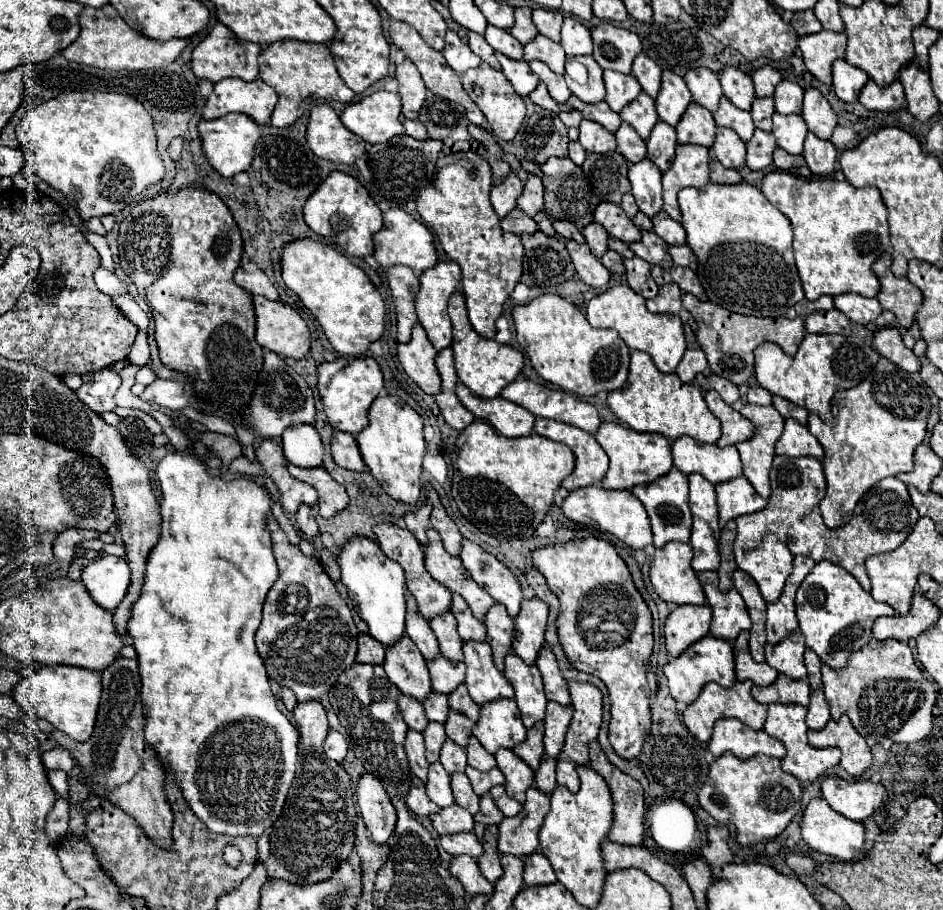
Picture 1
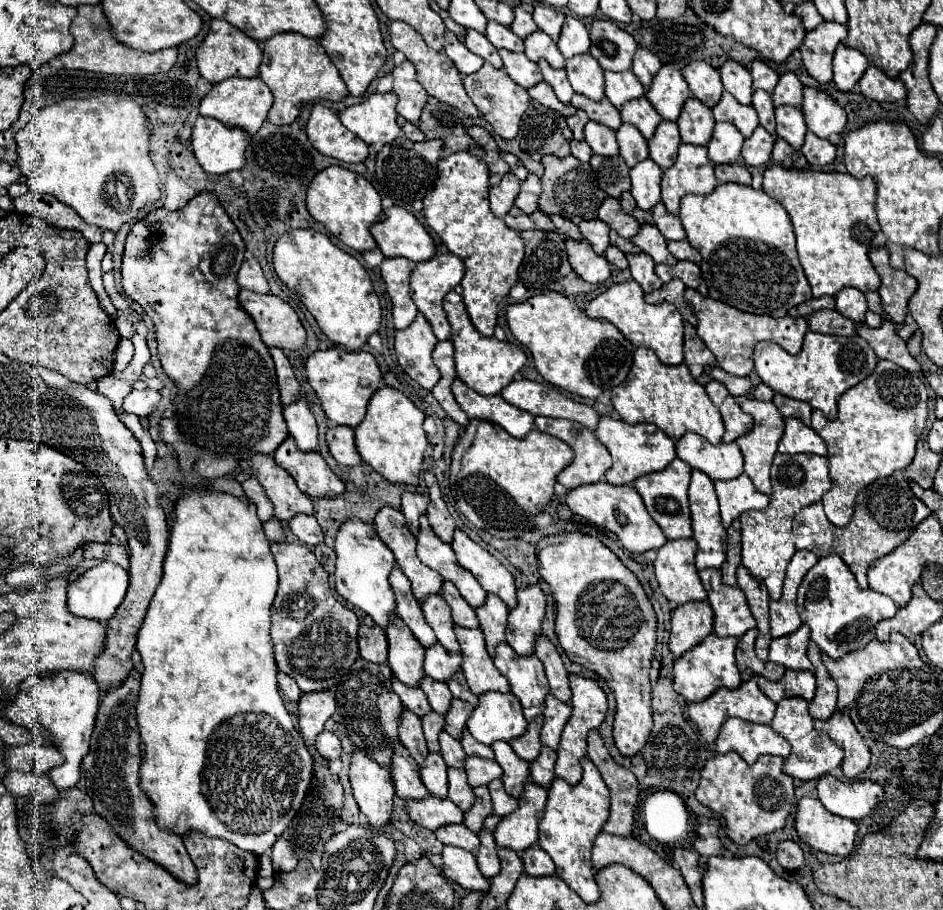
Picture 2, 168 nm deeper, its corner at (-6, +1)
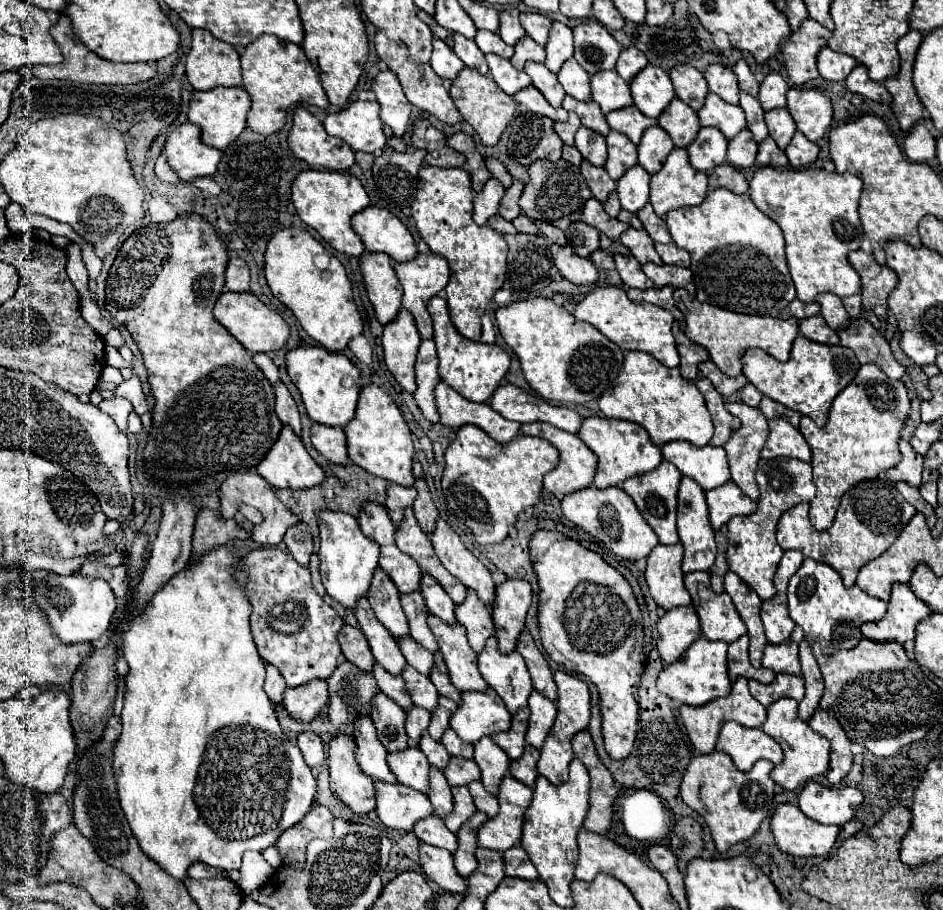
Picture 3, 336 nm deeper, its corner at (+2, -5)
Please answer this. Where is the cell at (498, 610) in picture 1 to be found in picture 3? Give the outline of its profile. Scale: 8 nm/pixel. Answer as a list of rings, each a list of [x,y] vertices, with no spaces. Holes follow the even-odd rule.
[[[467,591],[467,597],[463,603],[455,605],[455,617],[457,623],[461,623],[467,629],[469,645],[475,653],[481,653],[485,641],[493,635],[493,621],[489,607],[477,597],[475,591]]]

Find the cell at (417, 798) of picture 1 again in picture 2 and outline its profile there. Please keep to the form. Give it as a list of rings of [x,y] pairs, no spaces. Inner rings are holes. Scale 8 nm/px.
[[[395,745],[395,759],[391,767],[391,777],[395,783],[397,797],[401,799],[427,799],[431,793],[419,777],[419,765],[411,759],[409,751],[403,745]]]

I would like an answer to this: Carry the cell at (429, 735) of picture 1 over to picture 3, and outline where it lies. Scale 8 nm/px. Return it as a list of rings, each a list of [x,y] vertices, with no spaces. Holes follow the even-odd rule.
[[[411,707],[405,711],[407,713],[407,723],[405,723],[405,731],[407,731],[407,743],[409,747],[417,747],[419,743],[419,737],[421,733],[427,729],[429,725],[429,717],[431,713],[427,709],[421,709],[421,707]]]

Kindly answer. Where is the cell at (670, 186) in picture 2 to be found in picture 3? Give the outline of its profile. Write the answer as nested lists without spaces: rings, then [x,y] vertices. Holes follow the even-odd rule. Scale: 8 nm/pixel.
[[[675,147],[669,153],[667,161],[663,163],[663,169],[651,177],[651,199],[649,199],[649,203],[653,205],[653,209],[659,217],[665,217],[667,211],[699,205],[699,203],[703,203],[705,197],[707,197],[707,173],[695,171],[689,165],[687,151]]]

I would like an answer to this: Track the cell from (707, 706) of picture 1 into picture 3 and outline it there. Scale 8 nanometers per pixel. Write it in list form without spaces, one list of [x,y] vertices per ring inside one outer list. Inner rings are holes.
[[[739,677],[731,689],[731,693],[727,697],[721,697],[721,699],[715,699],[703,707],[691,707],[691,705],[681,705],[681,719],[685,723],[685,729],[687,729],[687,735],[691,739],[691,745],[701,751],[701,753],[713,753],[715,749],[715,743],[717,743],[717,735],[723,727],[723,723],[727,721],[737,721],[745,727],[763,727],[765,723],[765,707],[753,699],[753,695],[749,693],[749,687],[747,687],[747,679],[745,677]]]

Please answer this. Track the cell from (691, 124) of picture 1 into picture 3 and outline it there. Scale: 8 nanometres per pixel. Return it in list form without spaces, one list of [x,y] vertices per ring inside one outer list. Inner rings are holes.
[[[677,97],[665,107],[665,111],[659,115],[657,121],[659,127],[663,127],[669,133],[675,147],[687,147],[701,129],[697,113]]]

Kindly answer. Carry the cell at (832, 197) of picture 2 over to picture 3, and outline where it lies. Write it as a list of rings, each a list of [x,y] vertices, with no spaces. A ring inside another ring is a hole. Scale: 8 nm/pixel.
[[[759,167],[749,185],[751,201],[771,217],[785,235],[787,265],[797,289],[797,299],[813,303],[817,293],[833,293],[837,297],[859,293],[859,275],[847,261],[847,255],[859,249],[865,239],[857,213],[863,187],[857,175],[829,173],[813,167]]]

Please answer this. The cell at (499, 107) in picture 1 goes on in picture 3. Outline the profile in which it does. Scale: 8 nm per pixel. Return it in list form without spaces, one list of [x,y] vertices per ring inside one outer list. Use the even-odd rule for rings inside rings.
[[[465,67],[457,75],[457,79],[451,83],[449,95],[451,95],[453,103],[455,103],[455,107],[459,109],[461,117],[477,131],[477,135],[481,137],[481,143],[489,145],[489,147],[493,147],[499,141],[501,133],[505,131],[505,127],[509,125],[509,121],[511,121],[511,117],[515,113],[515,101],[513,101],[513,97],[509,97],[507,93],[503,93],[495,85],[495,81],[491,77],[485,77],[485,75],[473,71],[469,67]]]

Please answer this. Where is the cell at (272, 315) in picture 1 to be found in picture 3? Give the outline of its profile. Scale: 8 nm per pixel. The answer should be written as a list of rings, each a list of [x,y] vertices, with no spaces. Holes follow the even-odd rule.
[[[223,293],[213,309],[213,317],[251,353],[271,353],[279,351],[289,339],[289,325],[281,319],[279,313],[263,305],[253,293]]]

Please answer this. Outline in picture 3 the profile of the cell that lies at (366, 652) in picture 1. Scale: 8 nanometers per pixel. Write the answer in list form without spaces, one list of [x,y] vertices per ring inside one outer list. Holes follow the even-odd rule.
[[[343,625],[337,641],[341,645],[341,653],[345,655],[345,659],[349,663],[353,663],[357,669],[361,671],[371,671],[375,665],[375,659],[371,657],[367,639],[363,637],[363,631],[359,627],[351,627],[351,625]]]

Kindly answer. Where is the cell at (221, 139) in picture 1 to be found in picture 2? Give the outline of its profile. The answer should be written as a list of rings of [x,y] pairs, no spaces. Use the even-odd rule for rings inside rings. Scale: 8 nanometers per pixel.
[[[199,117],[195,121],[191,145],[197,161],[207,173],[225,175],[245,165],[249,133],[211,117]]]

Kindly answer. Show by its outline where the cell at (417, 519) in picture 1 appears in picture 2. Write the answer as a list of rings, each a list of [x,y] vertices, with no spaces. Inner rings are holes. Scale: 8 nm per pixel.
[[[403,493],[403,505],[401,511],[407,519],[407,527],[413,535],[419,533],[419,517],[427,513],[429,495],[417,495],[417,493]]]

